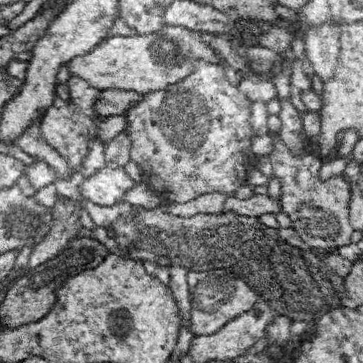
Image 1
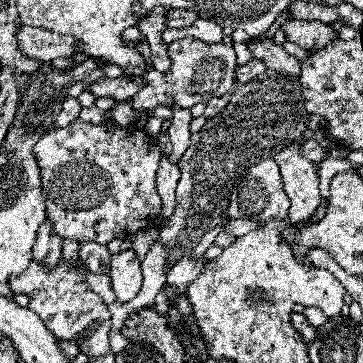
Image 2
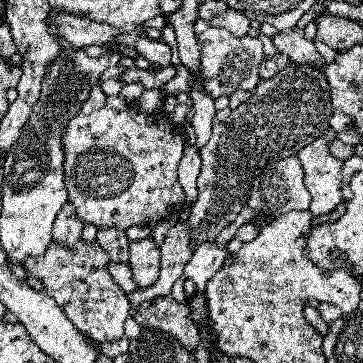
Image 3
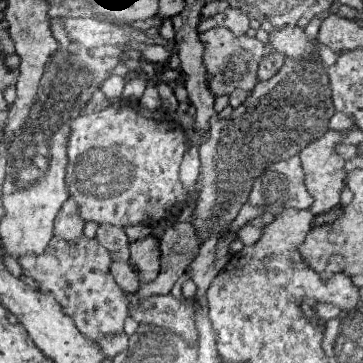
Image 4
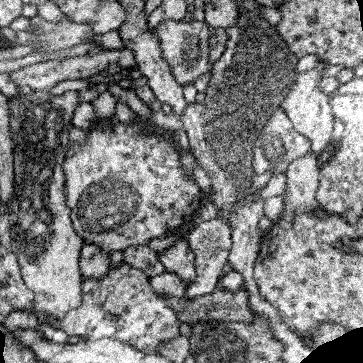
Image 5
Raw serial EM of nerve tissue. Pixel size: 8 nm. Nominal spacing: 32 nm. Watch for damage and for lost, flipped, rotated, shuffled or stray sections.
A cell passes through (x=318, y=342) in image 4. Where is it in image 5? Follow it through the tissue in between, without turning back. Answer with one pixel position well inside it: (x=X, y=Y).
(x=304, y=270)

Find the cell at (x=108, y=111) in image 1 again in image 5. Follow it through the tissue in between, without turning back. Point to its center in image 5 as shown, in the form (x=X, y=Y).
(x=94, y=266)

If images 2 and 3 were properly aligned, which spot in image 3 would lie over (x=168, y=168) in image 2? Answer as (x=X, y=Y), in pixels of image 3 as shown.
(x=190, y=159)

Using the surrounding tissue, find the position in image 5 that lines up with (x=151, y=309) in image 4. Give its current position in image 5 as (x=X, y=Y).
(x=201, y=310)

